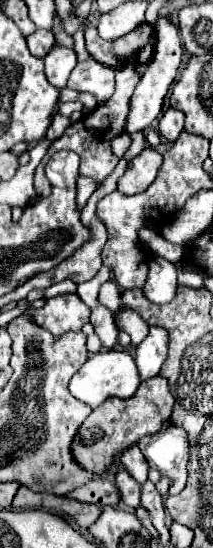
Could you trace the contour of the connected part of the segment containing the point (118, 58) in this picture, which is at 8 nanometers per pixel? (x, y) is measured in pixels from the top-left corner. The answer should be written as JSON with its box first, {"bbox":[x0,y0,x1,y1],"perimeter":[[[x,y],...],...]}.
{"bbox":[85,23,155,67],"perimeter":[[[87,23],[87,31],[85,31],[85,41],[87,41],[87,51],[89,55],[107,65],[107,67],[121,67],[121,65],[133,65],[135,63],[135,53],[141,45],[147,45],[147,49],[151,51],[155,45],[155,33],[153,27],[149,27],[147,23],[137,27],[133,33],[117,39],[117,41],[105,41],[97,35],[97,29],[91,27],[91,23]]]}

